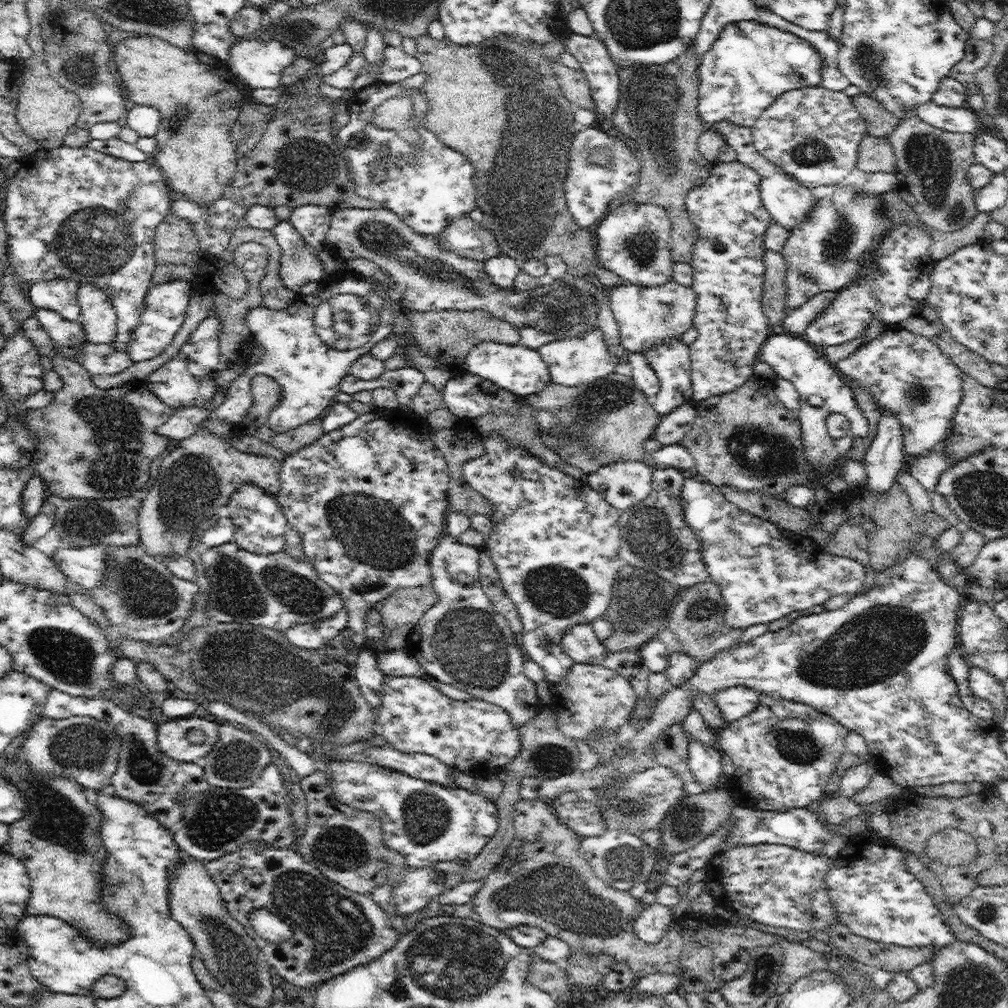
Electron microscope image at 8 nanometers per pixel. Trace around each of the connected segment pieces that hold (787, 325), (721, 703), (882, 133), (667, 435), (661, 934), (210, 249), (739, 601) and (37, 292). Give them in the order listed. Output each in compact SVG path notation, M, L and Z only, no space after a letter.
M833 290L821 292L819 298L810 299L808 303L786 314L781 322L782 332L792 335L805 330L819 313L830 306L830 302L836 298L836 293Z
M746 686L726 687L714 694L714 704L718 706L724 723L730 724L747 716L758 707L759 692Z
M860 93L853 96L854 106L866 123L867 134L876 137L888 137L900 122L885 106L869 94Z
M684 403L670 414L662 415L654 429L653 440L661 446L680 444L680 439L689 433L696 418L696 409L692 403Z
M656 902L640 909L633 927L641 941L655 943L666 936L673 924L671 907Z
M229 194L212 203L212 207L204 207L179 195L173 195L172 200L172 211L177 218L185 218L192 225L200 248L214 256L222 256L228 248L236 226L248 210L248 207L236 205Z
M685 478L681 490L685 521L701 540L700 552L712 582L721 590L726 604L725 622L732 628L743 628L770 623L794 611L806 610L816 604L826 604L839 594L860 593L866 578L863 564L852 558L828 554L820 550L810 536L780 528L730 502L720 487L708 481Z
M54 278L31 284L26 291L35 308L52 310L70 322L83 322L78 289L79 284L75 280Z

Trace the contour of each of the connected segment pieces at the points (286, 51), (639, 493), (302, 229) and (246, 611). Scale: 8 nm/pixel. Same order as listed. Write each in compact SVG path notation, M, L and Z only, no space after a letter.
M274 37L270 39L240 39L236 44L230 47L229 59L227 65L230 72L247 88L263 89L278 88L280 85L280 72L287 66L290 66L296 60L296 50L286 45L284 40Z
M616 461L586 474L584 480L623 512L648 498L655 469L644 461Z
M306 204L292 212L289 221L302 237L302 243L314 252L320 252L326 245L326 233L330 227L333 210L326 206Z
M233 540L220 546L209 547L201 553L201 561L210 581L207 613L210 619L221 623L248 623L266 629L286 631L304 621L320 621L333 617L344 608L343 598L319 576L308 559L295 559L284 551L261 555L248 552Z

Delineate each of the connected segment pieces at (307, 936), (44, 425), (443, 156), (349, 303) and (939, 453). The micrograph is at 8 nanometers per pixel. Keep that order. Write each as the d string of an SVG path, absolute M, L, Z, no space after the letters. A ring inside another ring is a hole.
M251 840L236 851L205 864L218 885L227 909L264 952L271 968L284 980L308 988L344 974L346 970L368 964L390 950L401 937L392 927L392 916L370 895L352 892L324 876L291 847L275 848L260 840ZM268 909L293 928L294 936L274 944L262 938L250 923L251 912Z
M30 316L20 322L20 330L33 340L41 355L52 359L53 369L61 376L63 385L49 405L39 409L29 409L22 422L38 439L31 465L40 475L49 495L63 499L112 499L132 496L146 488L149 480L150 464L170 445L172 440L162 434L160 427L173 415L173 408L166 406L152 391L147 389L145 379L129 381L122 386L106 390L97 387L89 372L78 361L59 355L55 344L39 320Z
M382 81L358 89L354 99L347 102L350 120L345 126L336 128L335 140L346 156L346 164L359 196L374 202L380 209L393 211L416 233L440 238L452 221L469 217L475 209L474 166L469 158L448 148L429 129L421 134L421 144L411 146L397 131L382 130L373 125L376 106L397 94L406 95L410 92L411 88L403 83L388 84ZM416 153L419 158L415 157ZM380 157L386 160L388 177L378 184L370 175L370 168L376 166Z
M340 270L338 272L333 272L329 276L325 275L324 278L320 280L320 287L316 290L316 292L314 292L312 296L296 296L295 300L290 304L290 306L288 306L288 309L286 310L272 311L271 309L262 306L254 308L252 311L248 311L248 315L246 316L246 326L248 326L248 330L253 332L254 342L263 348L262 356L258 362L255 362L254 364L248 364L244 369L243 374L232 381L232 384L224 392L223 401L221 404L218 404L218 407L213 409L206 419L219 420L219 418L222 418L224 422L228 422L230 424L240 422L242 418L246 416L248 408L252 406L251 391L253 389L253 381L255 376L259 374L265 374L269 377L272 377L283 390L281 400L279 400L277 407L269 416L269 425L275 434L286 432L287 430L293 430L298 428L298 426L302 426L302 424L306 424L306 422L310 422L310 420L321 417L326 412L327 408L333 403L333 401L336 400L335 396L341 392L340 381L349 373L351 364L355 360L358 360L363 354L369 352L377 342L384 340L387 336L392 334L392 324L394 322L392 308L386 306L386 304L384 304L384 300L382 300L378 294L374 293L372 288L373 282L375 282L373 277L363 277L358 274L352 274L350 272Z
M943 445L938 446L932 454L912 459L909 466L909 473L930 493L938 486L941 474L950 465L950 462L946 459L944 450L946 448Z

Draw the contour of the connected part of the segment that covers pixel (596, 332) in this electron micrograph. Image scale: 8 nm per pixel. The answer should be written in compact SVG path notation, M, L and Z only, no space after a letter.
M598 326L591 328L589 332L585 332L582 336L542 345L537 351L549 366L551 382L567 387L598 381L599 378L612 374L614 367L619 364L617 356L608 350L602 331Z

